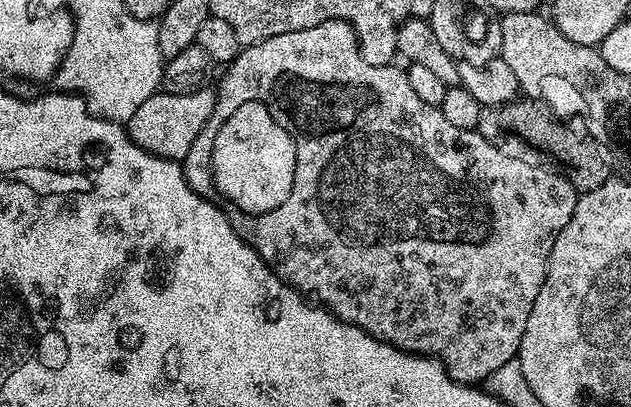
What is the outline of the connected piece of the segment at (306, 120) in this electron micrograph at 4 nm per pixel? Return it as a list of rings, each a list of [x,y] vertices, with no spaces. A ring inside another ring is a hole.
[[[327,19],[325,23],[319,23],[310,29],[298,29],[294,33],[282,33],[278,37],[270,37],[261,43],[247,44],[247,46],[238,53],[236,60],[233,61],[233,63],[227,64],[225,71],[228,72],[221,77],[220,87],[217,86],[215,88],[216,104],[214,105],[214,113],[210,113],[210,121],[206,121],[206,125],[202,125],[202,133],[198,133],[198,138],[194,140],[194,145],[190,145],[190,153],[186,153],[186,157],[182,160],[184,176],[190,185],[190,189],[194,189],[194,193],[198,193],[204,199],[215,200],[218,192],[216,190],[216,182],[212,180],[212,139],[215,137],[216,131],[222,129],[222,125],[228,120],[230,113],[234,113],[234,109],[238,109],[238,105],[242,105],[243,103],[265,103],[265,105],[268,106],[268,111],[274,117],[274,121],[278,121],[278,125],[282,125],[282,129],[286,129],[286,133],[290,133],[290,137],[296,146],[294,185],[290,189],[286,201],[282,201],[282,205],[278,205],[266,213],[251,215],[245,211],[240,211],[237,207],[228,205],[224,207],[224,216],[228,218],[228,224],[238,233],[238,237],[242,237],[242,241],[246,241],[246,245],[250,245],[255,249],[258,253],[258,257],[262,257],[262,261],[266,261],[266,265],[283,283],[289,283],[293,289],[299,291],[305,299],[317,305],[322,305],[324,310],[331,311],[332,314],[342,322],[362,329],[366,334],[372,335],[382,343],[393,343],[400,351],[409,351],[412,355],[426,355],[430,359],[438,360],[438,362],[447,369],[448,376],[453,379],[455,383],[466,383],[469,385],[483,384],[492,376],[494,369],[499,369],[502,365],[513,362],[513,360],[519,356],[520,346],[522,345],[522,333],[526,333],[526,321],[530,321],[530,309],[534,309],[534,301],[546,281],[548,258],[552,252],[552,243],[558,237],[558,233],[562,233],[562,229],[566,229],[566,221],[570,221],[570,217],[576,208],[578,193],[574,189],[574,185],[570,185],[570,181],[565,175],[555,175],[549,168],[530,165],[530,161],[522,161],[518,157],[510,157],[510,153],[502,153],[502,149],[495,147],[486,137],[482,137],[477,130],[457,129],[454,125],[450,125],[450,121],[446,121],[446,117],[442,117],[439,107],[426,105],[426,101],[421,101],[421,99],[414,94],[414,89],[410,86],[410,81],[408,80],[407,70],[400,68],[399,71],[396,65],[389,65],[387,67],[383,67],[382,65],[370,65],[365,61],[360,55],[360,49],[356,42],[355,29],[352,28],[351,23],[346,23],[343,19]]]

